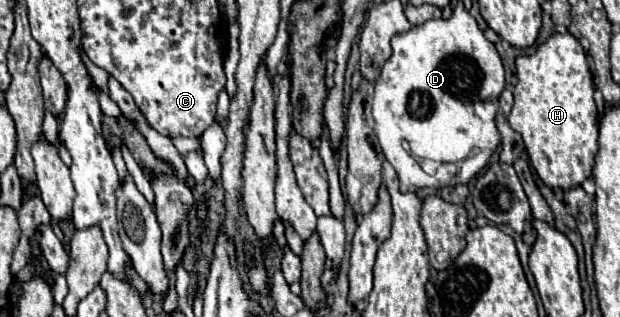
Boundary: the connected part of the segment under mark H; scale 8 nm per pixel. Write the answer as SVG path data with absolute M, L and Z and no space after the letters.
M553 33L533 55L517 57L515 65L517 85L509 125L523 137L529 161L549 189L579 187L591 177L599 151L597 107L587 53L573 35Z

